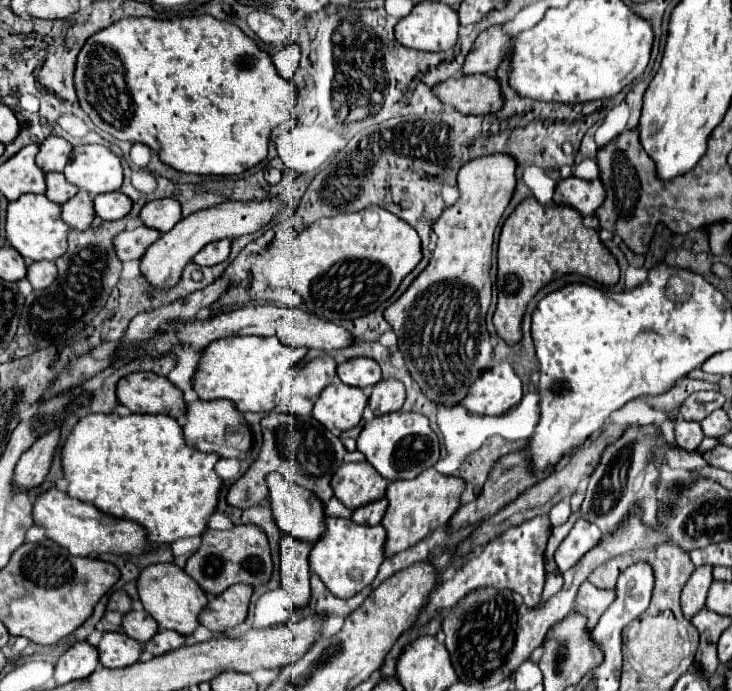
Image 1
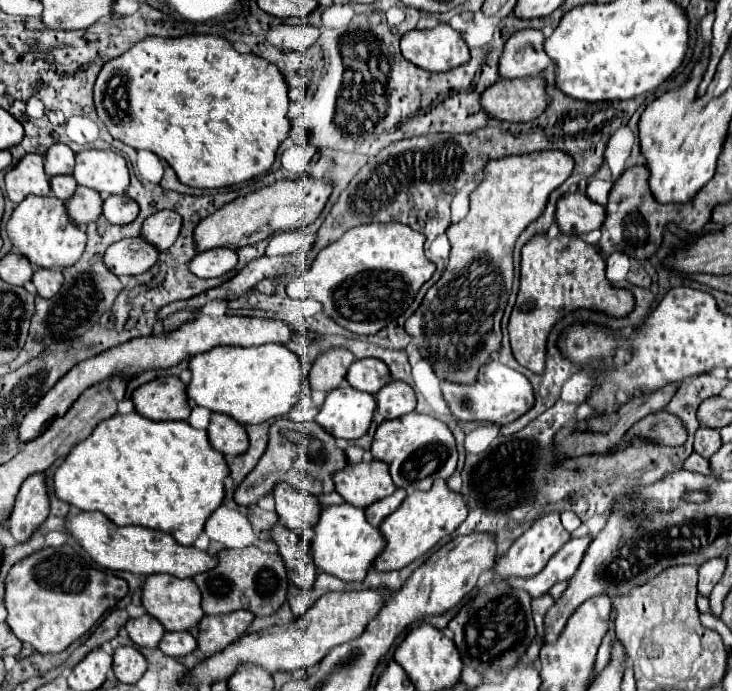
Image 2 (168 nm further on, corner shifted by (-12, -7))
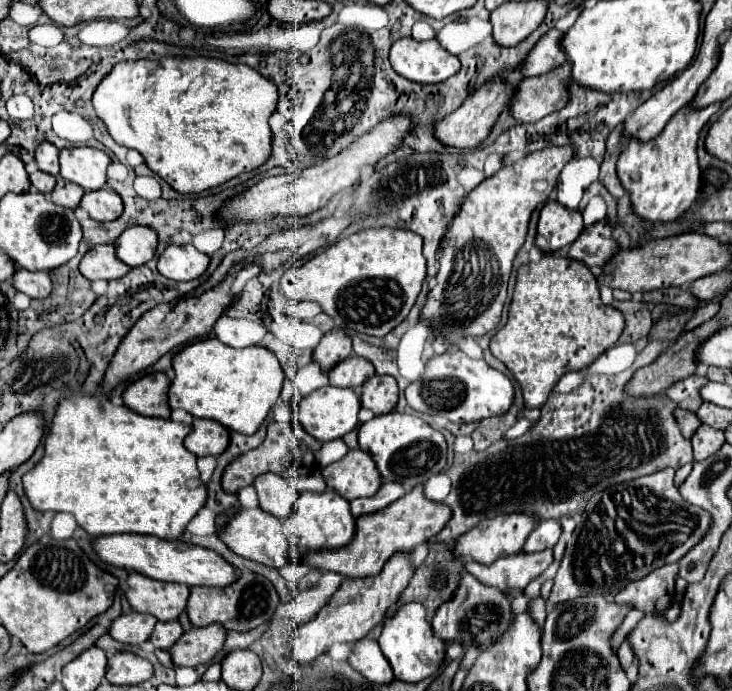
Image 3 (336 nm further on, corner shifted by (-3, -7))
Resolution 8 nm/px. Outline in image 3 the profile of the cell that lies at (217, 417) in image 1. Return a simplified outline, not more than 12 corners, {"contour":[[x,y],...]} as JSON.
{"contour":[[193,419],[185,447],[197,455],[221,455],[229,431],[217,421]]}

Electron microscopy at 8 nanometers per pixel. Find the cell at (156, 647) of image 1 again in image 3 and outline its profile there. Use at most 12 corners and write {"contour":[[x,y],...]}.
{"contour":[[159,621],[149,641],[171,649],[183,635],[179,621]]}

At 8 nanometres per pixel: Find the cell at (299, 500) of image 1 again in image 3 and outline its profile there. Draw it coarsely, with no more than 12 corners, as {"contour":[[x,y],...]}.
{"contour":[[277,473],[259,475],[259,507],[279,519],[293,511],[299,491]]}

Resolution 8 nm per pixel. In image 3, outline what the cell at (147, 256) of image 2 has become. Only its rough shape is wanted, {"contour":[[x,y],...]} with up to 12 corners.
{"contour":[[95,245],[79,271],[89,281],[123,277],[113,245]]}

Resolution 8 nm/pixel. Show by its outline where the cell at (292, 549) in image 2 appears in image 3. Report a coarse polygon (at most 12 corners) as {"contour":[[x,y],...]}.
{"contour":[[255,507],[219,531],[237,555],[269,567],[289,563],[281,519]]}

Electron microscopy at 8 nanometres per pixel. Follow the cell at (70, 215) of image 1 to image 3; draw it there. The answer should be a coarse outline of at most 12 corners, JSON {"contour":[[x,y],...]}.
{"contour":[[57,177],[51,191],[55,205],[75,209],[83,191],[79,185]]}

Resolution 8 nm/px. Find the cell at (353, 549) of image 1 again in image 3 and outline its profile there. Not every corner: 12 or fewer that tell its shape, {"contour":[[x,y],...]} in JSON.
{"contour":[[303,491],[283,531],[303,549],[337,549],[355,535],[349,501]]}

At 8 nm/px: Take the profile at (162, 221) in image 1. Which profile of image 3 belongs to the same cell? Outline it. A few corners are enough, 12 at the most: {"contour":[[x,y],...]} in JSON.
{"contour":[[149,227],[125,229],[115,241],[127,267],[153,259],[157,235]]}

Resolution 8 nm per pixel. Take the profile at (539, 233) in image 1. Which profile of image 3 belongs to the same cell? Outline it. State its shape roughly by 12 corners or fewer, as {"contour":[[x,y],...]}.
{"contour":[[583,263],[519,269],[489,349],[541,409],[617,343]]}

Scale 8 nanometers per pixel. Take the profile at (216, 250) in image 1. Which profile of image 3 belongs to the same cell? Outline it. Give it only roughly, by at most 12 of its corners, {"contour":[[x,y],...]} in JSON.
{"contour":[[169,245],[157,261],[163,277],[197,279],[209,257],[193,245]]}

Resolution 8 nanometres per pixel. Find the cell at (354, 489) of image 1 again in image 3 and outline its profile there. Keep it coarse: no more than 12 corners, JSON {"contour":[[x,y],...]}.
{"contour":[[351,449],[323,467],[347,501],[371,497],[381,475],[371,455]]}

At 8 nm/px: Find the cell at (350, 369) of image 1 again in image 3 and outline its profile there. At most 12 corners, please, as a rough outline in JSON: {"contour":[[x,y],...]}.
{"contour":[[347,357],[327,371],[331,385],[361,387],[375,367]]}

